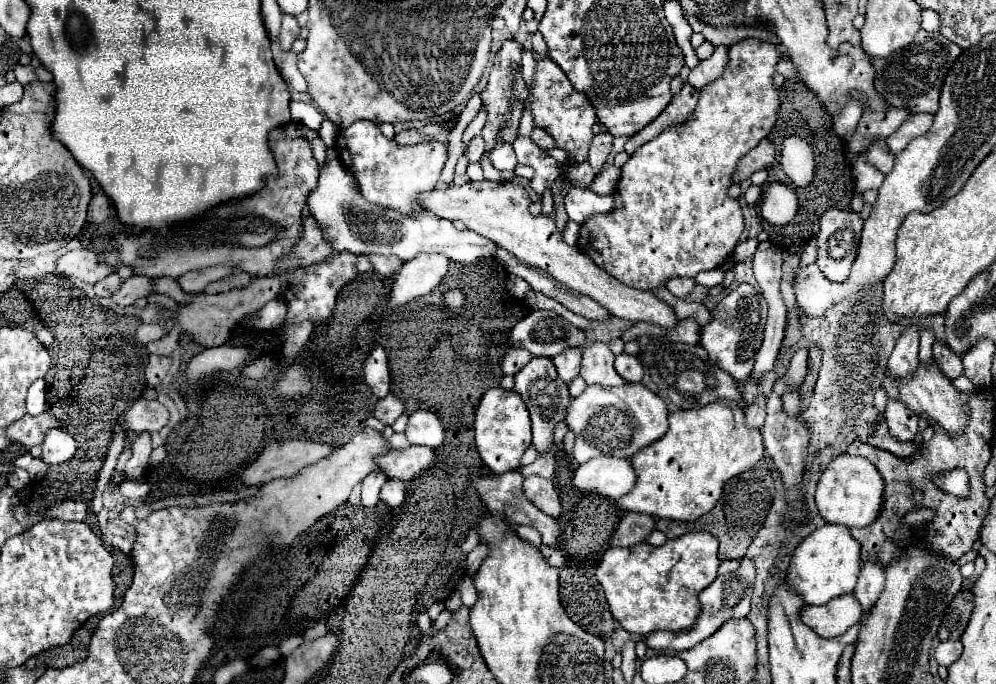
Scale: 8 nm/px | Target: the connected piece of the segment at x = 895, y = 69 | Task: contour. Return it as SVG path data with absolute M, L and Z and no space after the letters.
M920 29L909 47L905 47L897 57L889 59L871 59L875 67L875 89L891 107L905 107L909 113L937 113L939 95L953 61L961 53L951 41L941 33L928 33Z

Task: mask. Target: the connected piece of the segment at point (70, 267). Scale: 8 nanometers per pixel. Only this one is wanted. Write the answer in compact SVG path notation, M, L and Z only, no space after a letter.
M87 249L69 251L57 261L57 269L85 283L97 283L99 279L115 273L115 265L107 265L105 261L99 261L99 257Z

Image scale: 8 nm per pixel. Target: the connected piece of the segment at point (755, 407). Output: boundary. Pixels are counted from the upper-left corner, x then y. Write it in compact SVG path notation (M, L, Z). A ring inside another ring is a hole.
M759 395L747 409L745 409L745 419L749 427L761 427L765 421L765 395Z

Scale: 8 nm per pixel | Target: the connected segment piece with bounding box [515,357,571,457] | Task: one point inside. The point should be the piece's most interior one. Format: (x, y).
(546, 396)

